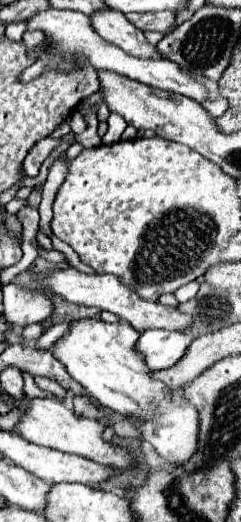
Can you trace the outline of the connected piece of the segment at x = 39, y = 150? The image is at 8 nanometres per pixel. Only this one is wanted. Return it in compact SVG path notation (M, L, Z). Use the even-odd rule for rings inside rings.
M44 138L44 140L40 140L40 142L28 152L28 156L26 156L24 162L22 162L22 166L24 166L24 170L26 170L26 176L30 176L30 178L38 176L42 162L44 162L44 160L52 154L52 150L54 150L56 146L60 146L62 142L64 142L62 138Z

